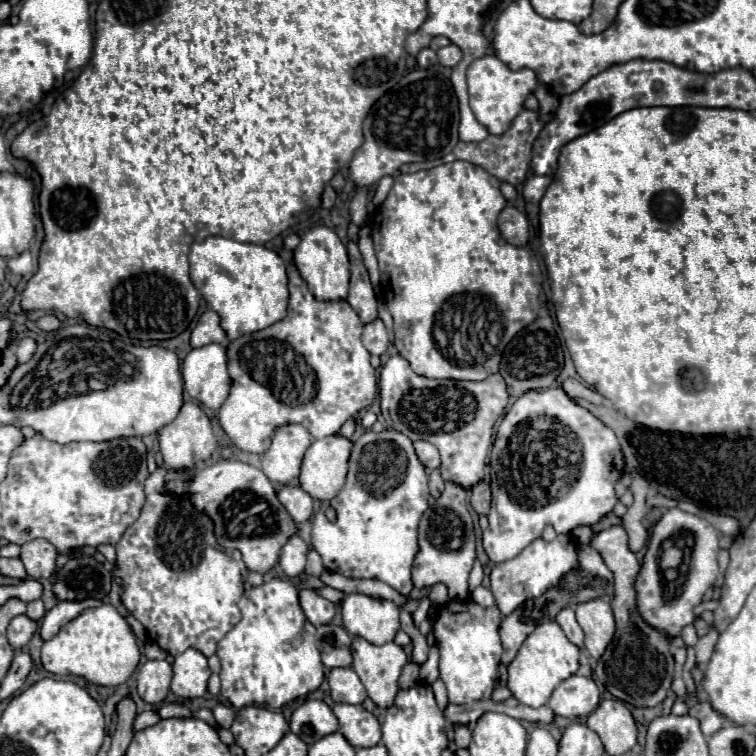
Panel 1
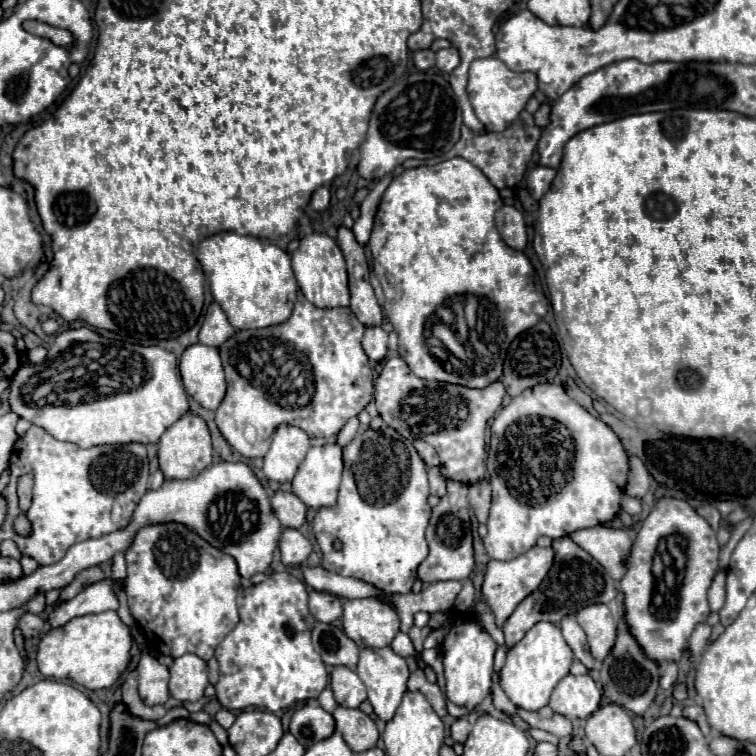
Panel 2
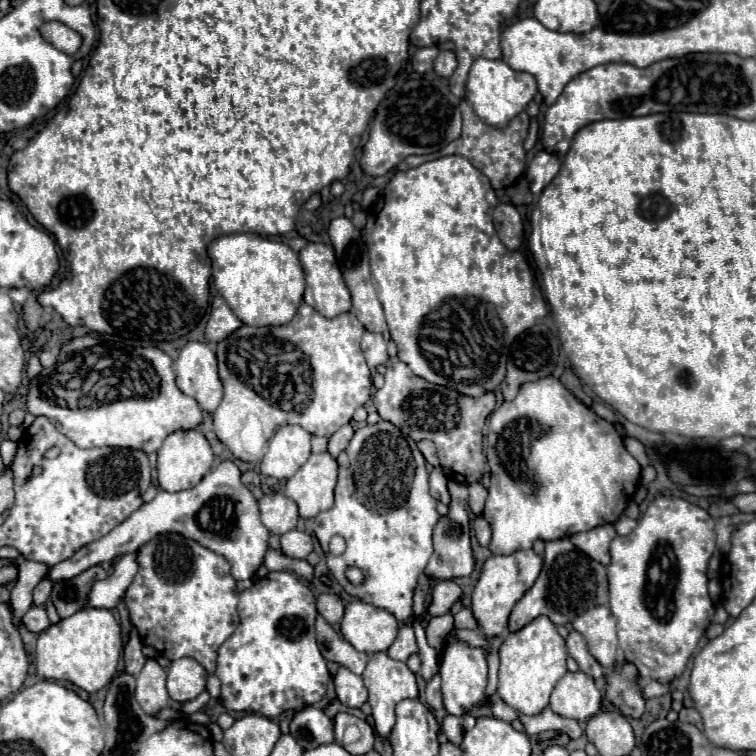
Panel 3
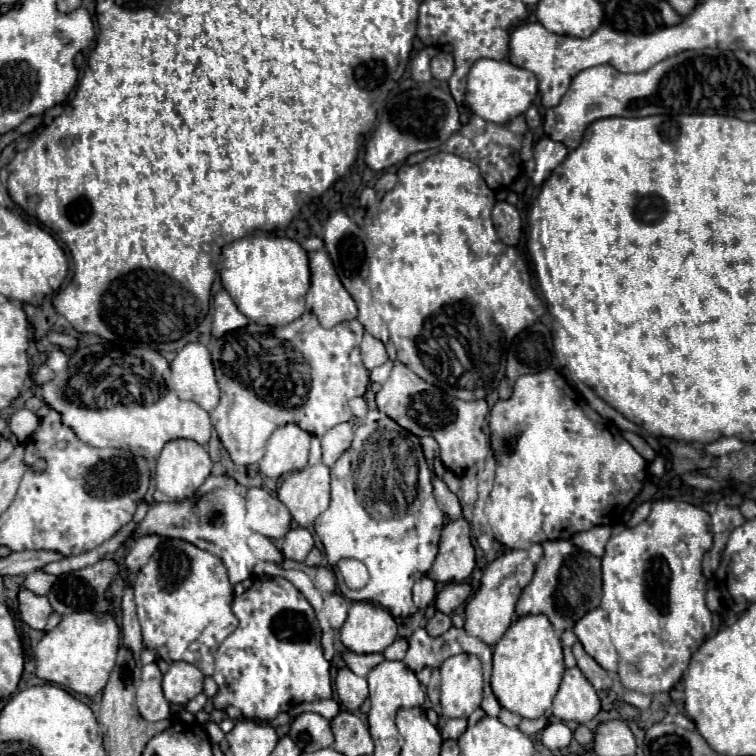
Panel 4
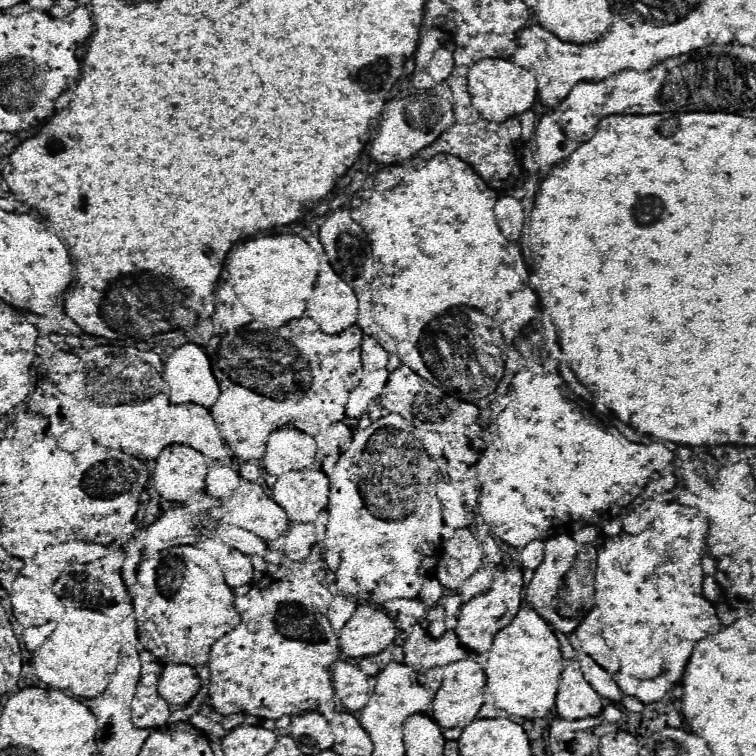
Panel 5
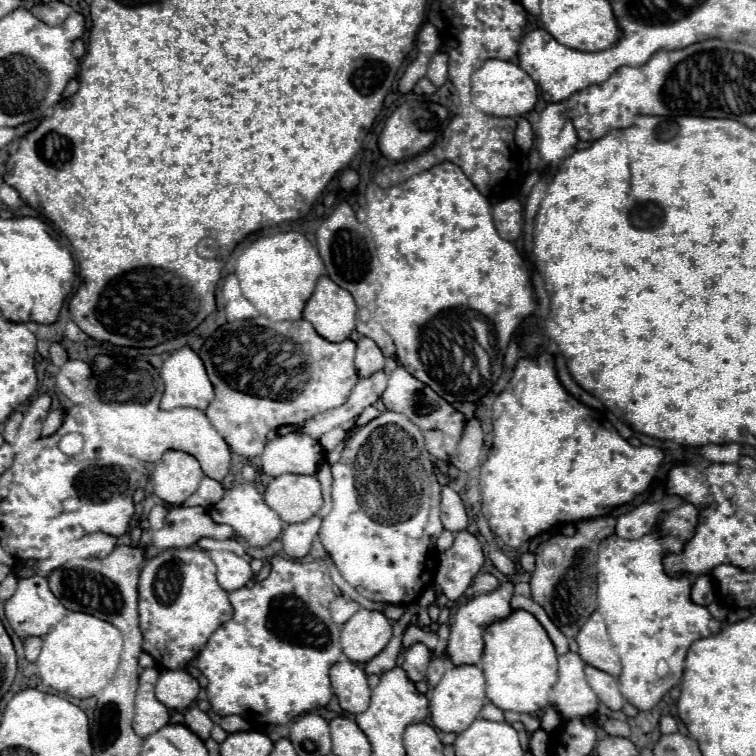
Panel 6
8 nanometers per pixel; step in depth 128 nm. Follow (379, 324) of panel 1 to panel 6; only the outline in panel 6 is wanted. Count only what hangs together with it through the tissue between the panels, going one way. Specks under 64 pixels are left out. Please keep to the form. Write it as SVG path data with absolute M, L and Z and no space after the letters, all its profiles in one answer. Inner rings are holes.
M360 338L356 344L356 374L358 378L368 378L384 368L384 354L370 338Z

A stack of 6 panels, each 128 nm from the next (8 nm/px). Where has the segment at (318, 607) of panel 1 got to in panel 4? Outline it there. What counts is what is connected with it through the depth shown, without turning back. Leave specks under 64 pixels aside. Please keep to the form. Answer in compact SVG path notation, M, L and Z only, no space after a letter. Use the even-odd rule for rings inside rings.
M330 594L330 596L326 596L324 606L326 606L326 616L330 620L330 626L334 630L338 630L344 624L344 620L348 618L350 602L344 596L340 596L340 594Z

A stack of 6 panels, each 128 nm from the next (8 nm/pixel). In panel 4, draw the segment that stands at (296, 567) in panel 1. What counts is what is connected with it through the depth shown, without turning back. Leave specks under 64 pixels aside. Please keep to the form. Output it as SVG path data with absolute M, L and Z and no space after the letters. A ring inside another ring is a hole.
M292 528L286 538L284 538L284 546L282 546L282 554L290 560L296 562L304 562L308 552L312 550L314 540L312 534L306 528Z

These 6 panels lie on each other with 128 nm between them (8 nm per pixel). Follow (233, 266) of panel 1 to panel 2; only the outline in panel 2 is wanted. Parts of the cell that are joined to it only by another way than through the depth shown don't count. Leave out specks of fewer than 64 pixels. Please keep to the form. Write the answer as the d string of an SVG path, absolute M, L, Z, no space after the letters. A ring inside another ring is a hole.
M220 232L200 242L196 258L202 264L214 300L224 308L236 330L282 324L292 314L300 288L288 252L276 244L254 236L240 236L236 232Z

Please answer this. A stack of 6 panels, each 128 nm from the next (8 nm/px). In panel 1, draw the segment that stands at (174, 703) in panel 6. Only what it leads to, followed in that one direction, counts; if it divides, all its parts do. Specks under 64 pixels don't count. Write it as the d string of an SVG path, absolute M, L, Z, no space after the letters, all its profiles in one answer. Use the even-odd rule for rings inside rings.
M194 648L186 650L184 654L176 656L172 668L174 668L174 676L170 690L176 698L192 700L204 696L210 678L210 668L202 652Z

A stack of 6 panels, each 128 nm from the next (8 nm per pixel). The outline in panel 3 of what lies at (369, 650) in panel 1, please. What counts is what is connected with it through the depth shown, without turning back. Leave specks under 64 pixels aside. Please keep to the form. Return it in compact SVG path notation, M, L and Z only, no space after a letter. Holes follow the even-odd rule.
M376 652L370 656L370 662L362 674L364 684L368 688L368 702L372 706L372 718L374 718L374 730L376 734L380 734L382 738L388 738L388 734L394 728L394 706L400 700L406 698L418 698L418 684L416 684L416 676L414 672L408 670L408 666L404 662L392 660L386 652Z

